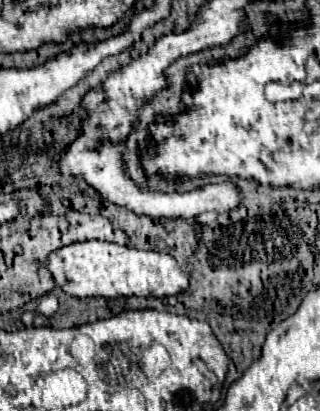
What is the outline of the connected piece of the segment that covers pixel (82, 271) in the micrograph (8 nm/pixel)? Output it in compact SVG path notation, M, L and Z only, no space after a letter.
M74 242L54 250L48 256L48 270L54 276L56 286L78 298L86 296L174 296L186 290L188 278L180 264L168 256L150 250L136 250L128 246L118 246L112 242Z

